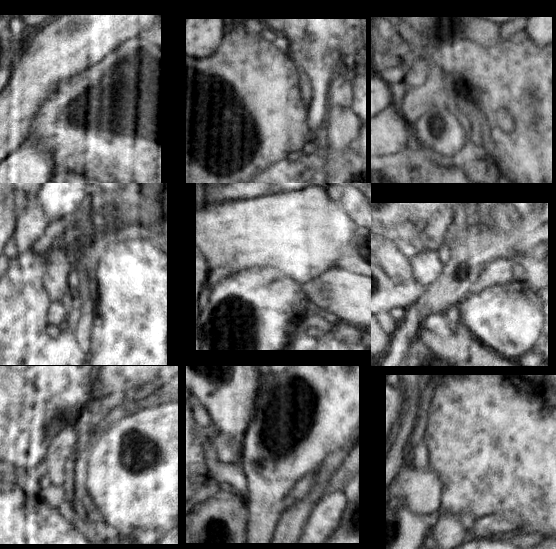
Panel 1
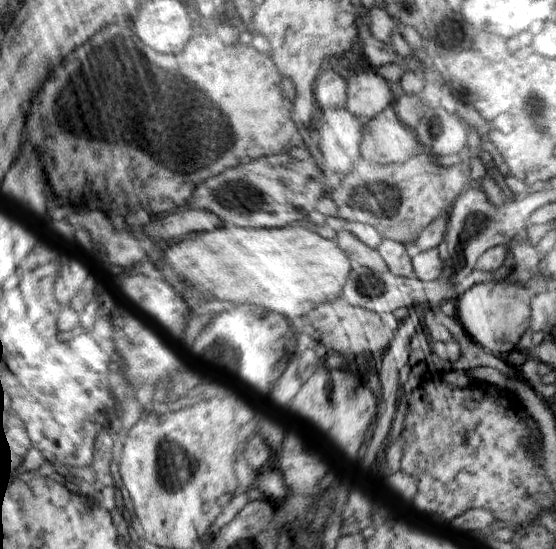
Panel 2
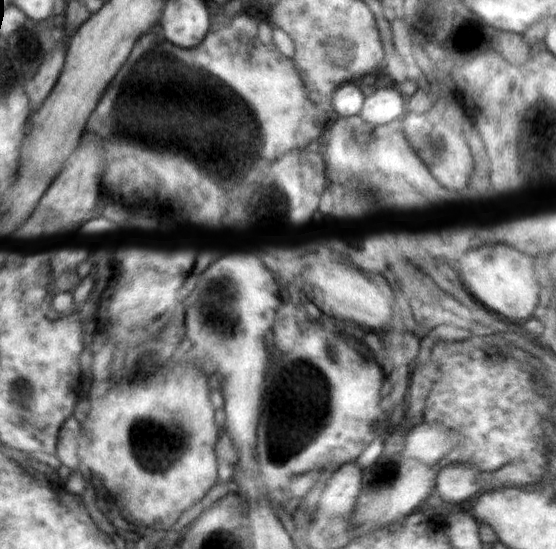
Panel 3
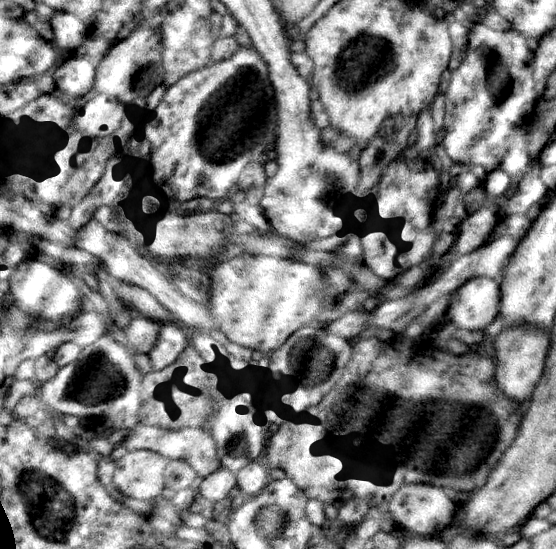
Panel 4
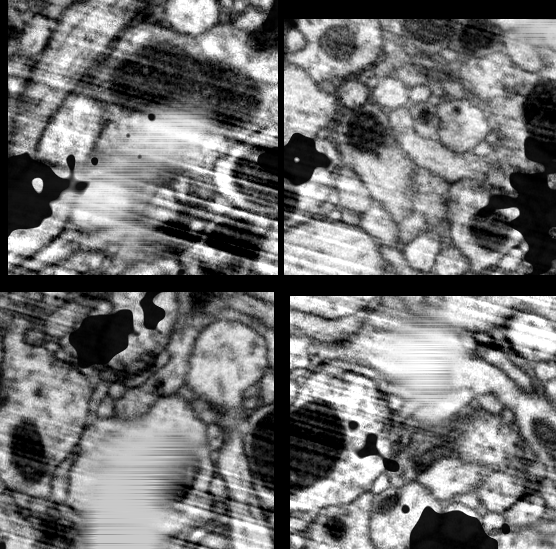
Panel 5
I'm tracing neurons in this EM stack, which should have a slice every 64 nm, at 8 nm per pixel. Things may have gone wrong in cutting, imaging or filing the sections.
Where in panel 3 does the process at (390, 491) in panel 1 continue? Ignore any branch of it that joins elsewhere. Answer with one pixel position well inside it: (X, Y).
(428, 443)

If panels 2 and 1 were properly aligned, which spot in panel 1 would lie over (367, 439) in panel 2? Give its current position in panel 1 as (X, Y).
(393, 431)

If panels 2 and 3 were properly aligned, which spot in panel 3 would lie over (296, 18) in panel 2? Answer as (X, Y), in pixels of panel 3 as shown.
(321, 25)

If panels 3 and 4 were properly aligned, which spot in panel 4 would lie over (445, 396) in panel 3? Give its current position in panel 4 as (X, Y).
(93, 162)

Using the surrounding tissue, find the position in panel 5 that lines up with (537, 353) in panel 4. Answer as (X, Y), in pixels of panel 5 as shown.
(46, 152)

